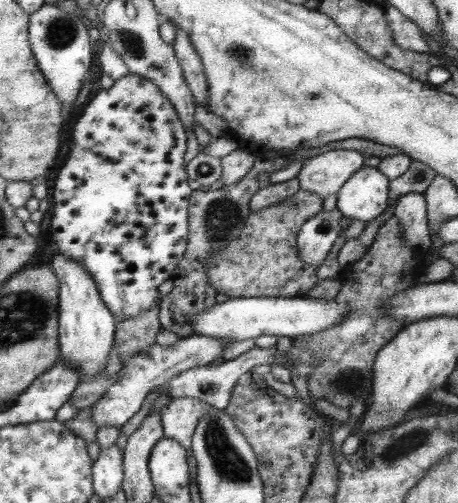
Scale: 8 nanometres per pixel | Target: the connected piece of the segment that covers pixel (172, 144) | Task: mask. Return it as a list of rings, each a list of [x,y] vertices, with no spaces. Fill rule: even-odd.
[[[126,74],[107,89],[95,89],[94,97],[84,107],[82,114],[72,127],[72,146],[66,162],[58,170],[52,185],[52,219],[50,219],[50,233],[56,246],[58,255],[63,255],[75,263],[79,263],[95,281],[96,289],[99,290],[100,298],[107,305],[112,316],[122,314],[125,319],[131,319],[138,313],[152,308],[152,301],[158,299],[156,285],[162,281],[173,277],[172,270],[178,264],[178,259],[182,257],[186,248],[188,235],[187,210],[189,207],[190,187],[186,185],[186,173],[182,165],[182,155],[184,155],[184,143],[186,143],[186,133],[184,133],[183,123],[180,123],[178,114],[174,106],[164,93],[157,89],[150,79],[142,78],[136,74]]]

